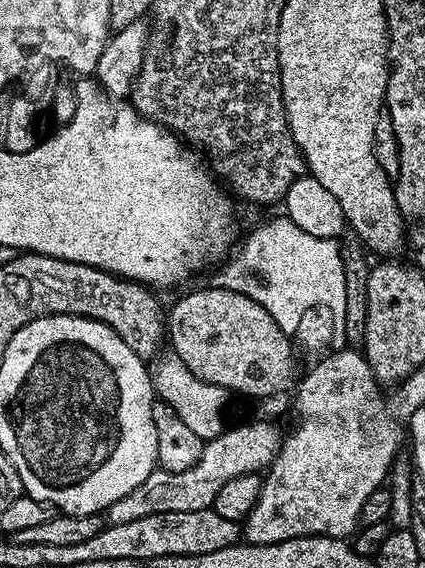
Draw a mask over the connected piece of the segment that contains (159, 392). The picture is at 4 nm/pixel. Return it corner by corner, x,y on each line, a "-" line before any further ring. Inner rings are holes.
171,350
161,351
155,357
150,371
152,373
152,390
156,393
159,403
168,404
170,410
174,410
174,414
178,414
178,418
182,418
183,424
191,432
198,434
198,438
207,442
218,438
218,434
226,431
224,411
227,410
228,399
230,399
227,388
214,386
210,382
198,378
189,370
186,362
182,362
182,358
178,358
178,354

